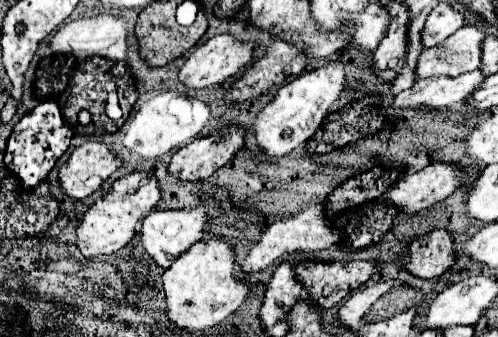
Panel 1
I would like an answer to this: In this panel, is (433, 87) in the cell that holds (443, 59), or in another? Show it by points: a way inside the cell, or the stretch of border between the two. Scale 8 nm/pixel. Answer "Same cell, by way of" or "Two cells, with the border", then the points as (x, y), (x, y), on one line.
Two cells, with the border (417, 79), (423, 80), (433, 78), (436, 76), (449, 76), (455, 78), (464, 75), (465, 73), (472, 72), (472, 70), (479, 69)

